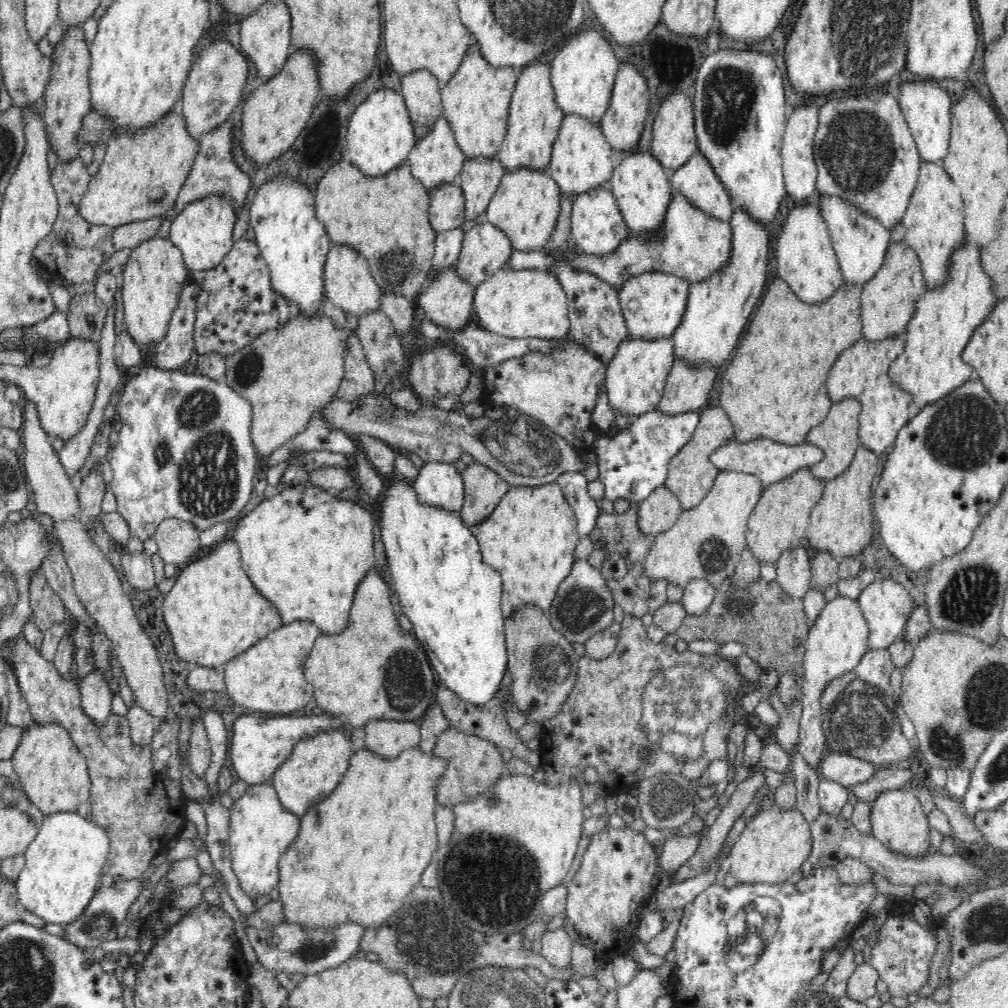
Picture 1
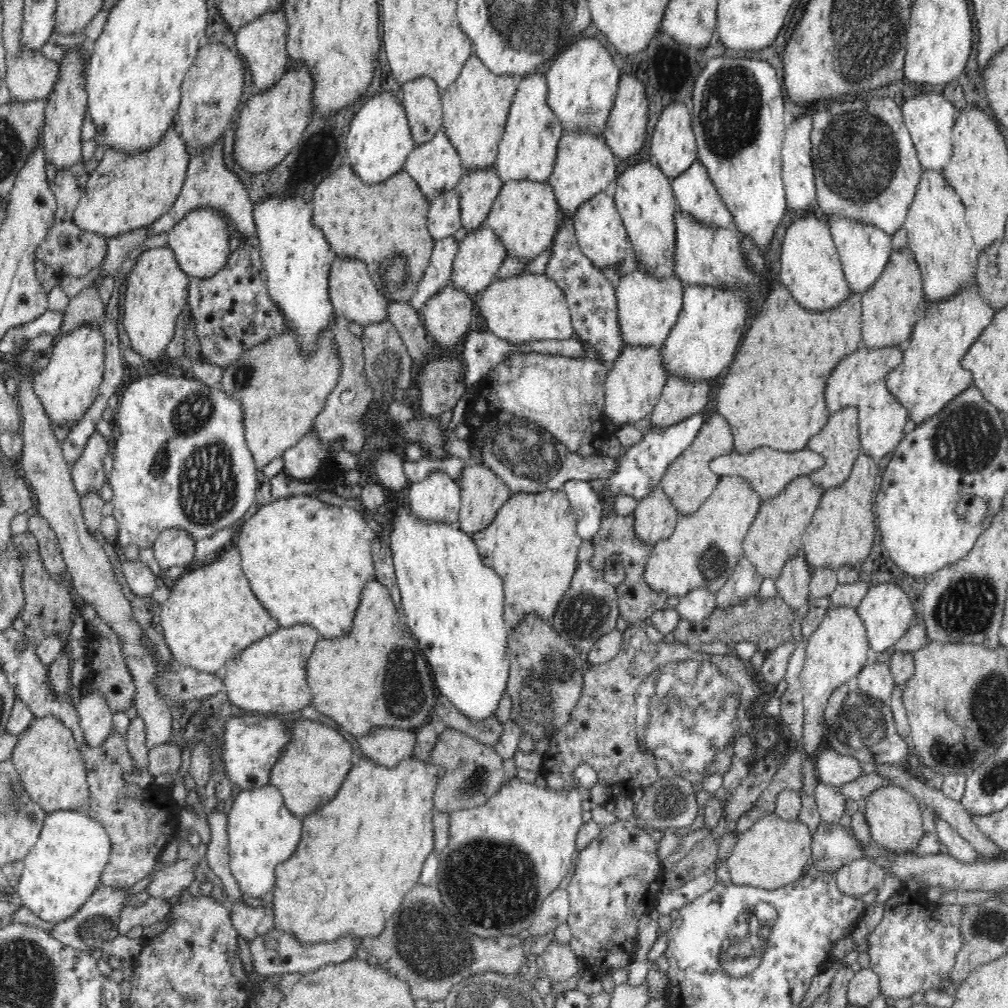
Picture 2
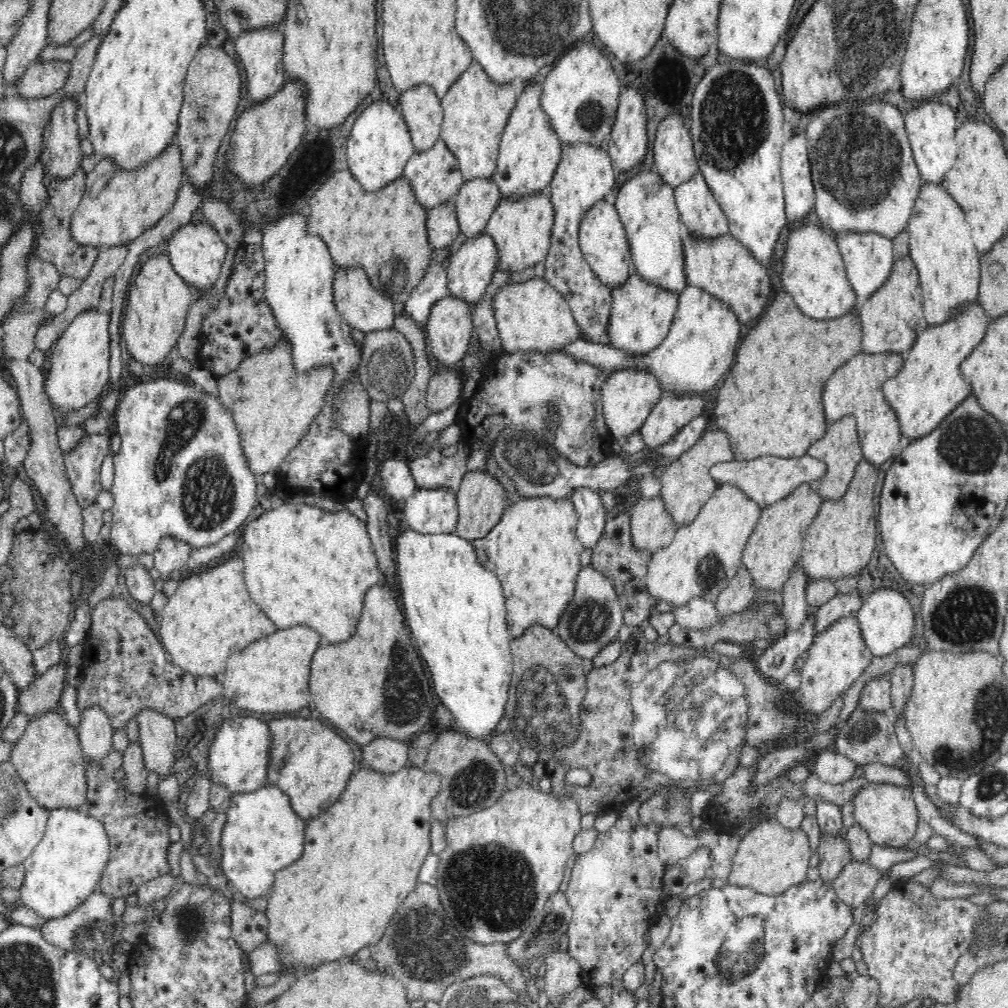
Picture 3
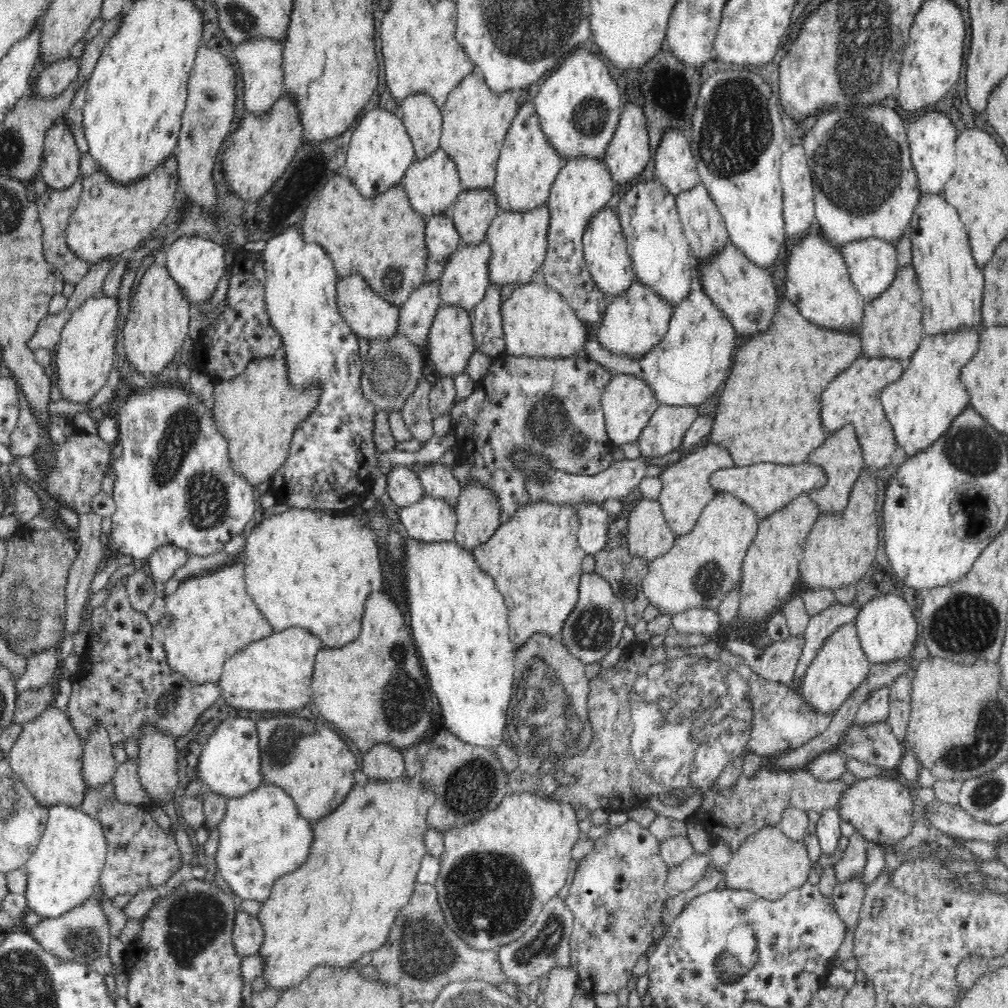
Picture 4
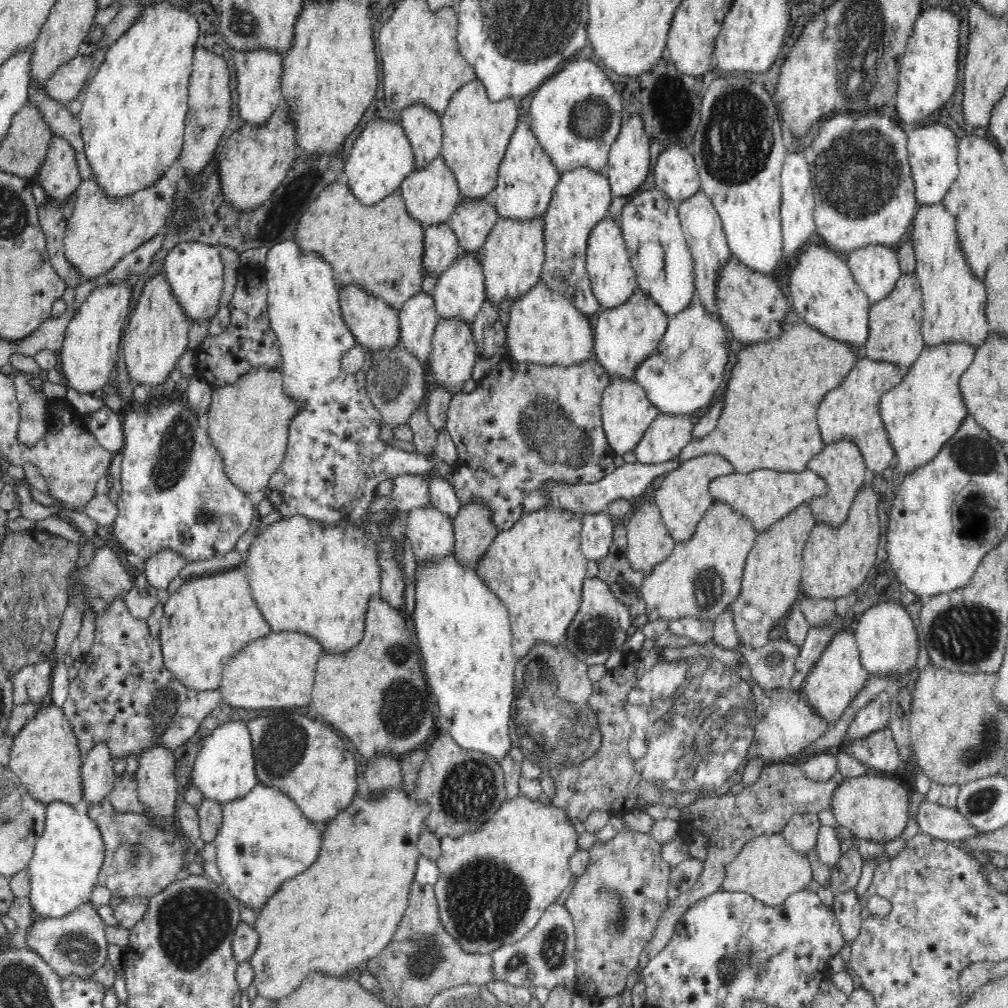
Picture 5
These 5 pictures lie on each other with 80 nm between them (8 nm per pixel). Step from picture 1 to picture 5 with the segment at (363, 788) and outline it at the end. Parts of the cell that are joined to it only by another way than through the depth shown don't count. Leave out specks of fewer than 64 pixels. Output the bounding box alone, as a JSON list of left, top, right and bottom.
[249,787,430,1001]

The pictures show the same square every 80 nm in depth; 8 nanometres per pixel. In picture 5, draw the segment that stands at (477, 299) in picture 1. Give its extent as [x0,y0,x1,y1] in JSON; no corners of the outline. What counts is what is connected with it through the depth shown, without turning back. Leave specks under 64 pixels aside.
[506,286,594,366]

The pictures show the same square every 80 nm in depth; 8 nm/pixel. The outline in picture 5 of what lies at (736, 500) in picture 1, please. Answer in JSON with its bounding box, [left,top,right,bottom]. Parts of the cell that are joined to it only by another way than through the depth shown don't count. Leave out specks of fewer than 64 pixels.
[640,502,757,622]

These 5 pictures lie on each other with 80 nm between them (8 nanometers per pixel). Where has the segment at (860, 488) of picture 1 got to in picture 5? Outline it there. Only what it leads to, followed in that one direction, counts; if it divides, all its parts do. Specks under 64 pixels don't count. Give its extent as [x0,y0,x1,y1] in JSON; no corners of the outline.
[801,482,880,601]

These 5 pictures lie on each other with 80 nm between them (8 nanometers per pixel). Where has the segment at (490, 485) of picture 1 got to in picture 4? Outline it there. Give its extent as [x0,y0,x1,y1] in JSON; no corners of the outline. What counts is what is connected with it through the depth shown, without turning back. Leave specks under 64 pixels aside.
[455,483,503,553]

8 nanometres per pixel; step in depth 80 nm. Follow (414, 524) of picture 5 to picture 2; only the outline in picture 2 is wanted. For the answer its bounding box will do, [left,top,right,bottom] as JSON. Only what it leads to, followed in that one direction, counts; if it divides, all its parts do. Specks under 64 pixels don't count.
[408,470,461,525]

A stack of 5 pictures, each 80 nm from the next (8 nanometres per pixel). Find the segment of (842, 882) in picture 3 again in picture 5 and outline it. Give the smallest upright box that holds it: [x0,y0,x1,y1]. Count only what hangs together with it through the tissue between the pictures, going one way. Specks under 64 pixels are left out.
[832,890,861,944]

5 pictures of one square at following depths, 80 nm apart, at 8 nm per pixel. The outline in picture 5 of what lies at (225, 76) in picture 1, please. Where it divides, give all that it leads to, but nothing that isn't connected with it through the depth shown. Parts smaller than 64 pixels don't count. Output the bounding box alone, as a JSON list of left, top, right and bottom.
[178,50,232,180]

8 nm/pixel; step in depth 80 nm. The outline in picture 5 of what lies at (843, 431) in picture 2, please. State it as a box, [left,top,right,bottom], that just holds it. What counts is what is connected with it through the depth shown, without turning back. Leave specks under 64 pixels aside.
[807,440,870,527]

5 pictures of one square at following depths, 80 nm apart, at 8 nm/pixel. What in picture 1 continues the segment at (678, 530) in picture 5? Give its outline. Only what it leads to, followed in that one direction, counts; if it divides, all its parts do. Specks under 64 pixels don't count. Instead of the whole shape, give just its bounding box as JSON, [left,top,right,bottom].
[665,406,734,511]

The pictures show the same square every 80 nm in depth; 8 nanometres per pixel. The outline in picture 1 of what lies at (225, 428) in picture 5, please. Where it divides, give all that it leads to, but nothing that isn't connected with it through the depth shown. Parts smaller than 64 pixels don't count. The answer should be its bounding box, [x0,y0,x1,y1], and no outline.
[223,313,355,456]

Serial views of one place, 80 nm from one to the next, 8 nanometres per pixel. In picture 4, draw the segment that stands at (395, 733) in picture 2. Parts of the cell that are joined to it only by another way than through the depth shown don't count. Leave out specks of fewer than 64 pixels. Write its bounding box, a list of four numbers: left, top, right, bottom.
[359,742,405,780]

